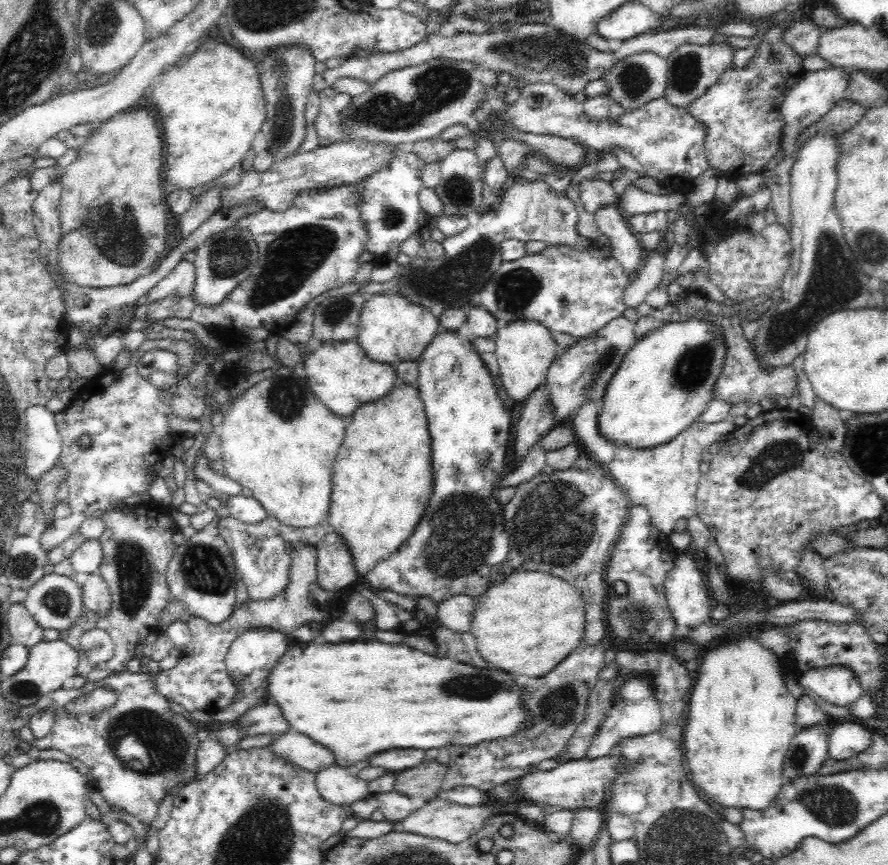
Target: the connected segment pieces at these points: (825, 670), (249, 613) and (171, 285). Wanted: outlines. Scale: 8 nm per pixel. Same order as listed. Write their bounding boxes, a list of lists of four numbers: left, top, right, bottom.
[[799,665,865,707],[232,547,329,636],[148,259,195,302]]

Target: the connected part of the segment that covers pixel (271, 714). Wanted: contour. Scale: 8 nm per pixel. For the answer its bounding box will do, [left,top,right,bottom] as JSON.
[235,703,288,738]

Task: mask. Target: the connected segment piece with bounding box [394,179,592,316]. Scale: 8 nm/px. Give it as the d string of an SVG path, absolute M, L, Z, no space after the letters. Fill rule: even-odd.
M520 180L511 181L502 193L503 199L496 206L483 211L480 221L476 226L468 226L464 232L454 236L445 237L441 242L443 255L435 259L425 259L422 266L415 269L407 263L401 265L398 271L398 282L394 286L394 292L405 298L414 306L423 306L430 312L434 312L436 316L440 316L440 312L450 310L450 308L461 308L472 302L474 294L480 294L488 280L496 274L500 268L497 262L497 256L500 253L500 244L504 240L519 240L520 242L542 241L549 245L572 245L574 247L587 247L592 242L586 240L576 234L575 228L578 221L578 214L574 203L568 199L566 193L556 195L551 182Z

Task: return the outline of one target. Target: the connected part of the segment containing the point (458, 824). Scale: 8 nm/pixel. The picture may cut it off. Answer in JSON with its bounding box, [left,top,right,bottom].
[397,797,497,844]

